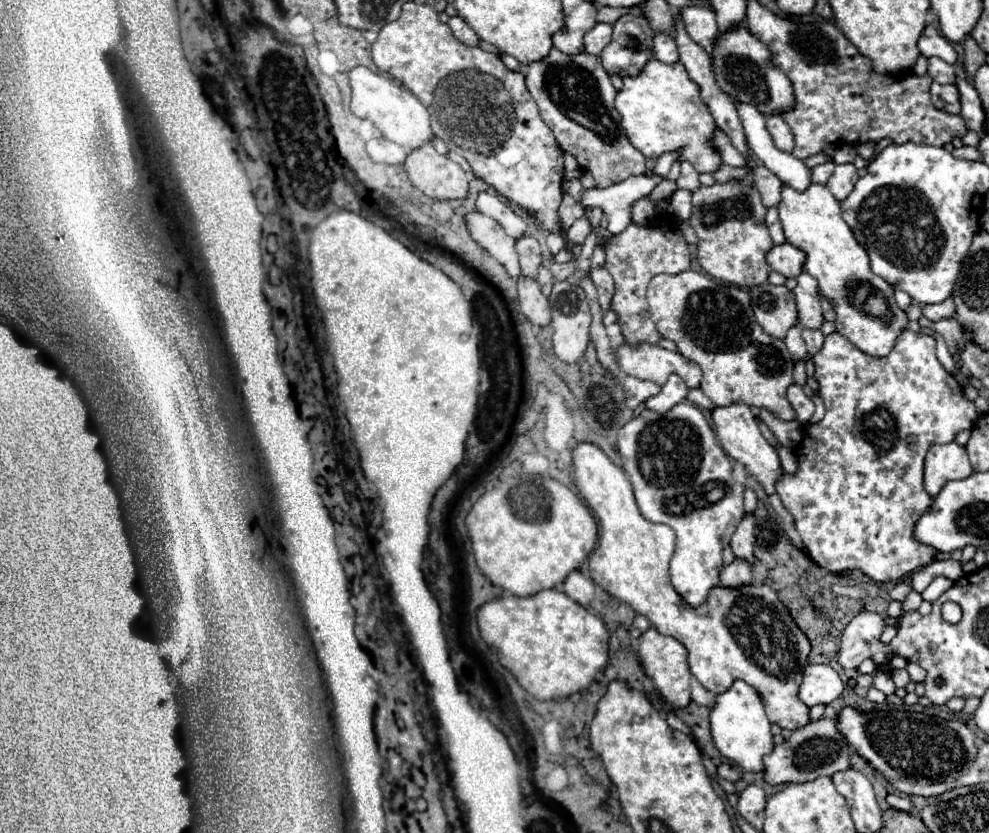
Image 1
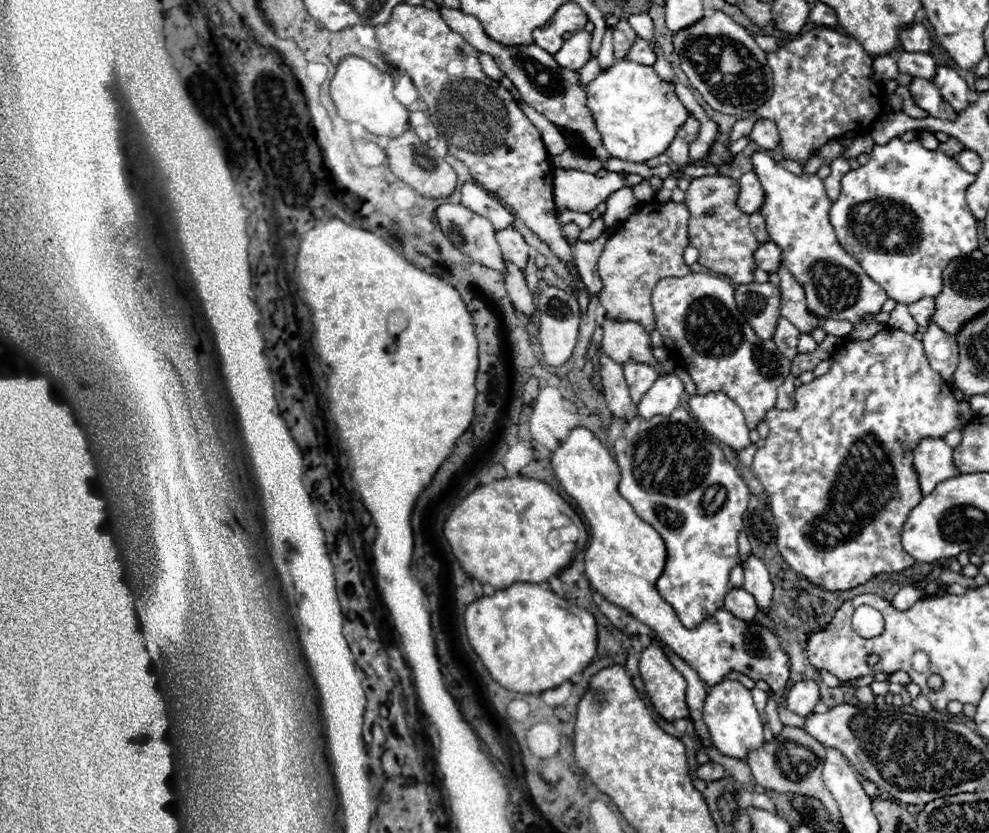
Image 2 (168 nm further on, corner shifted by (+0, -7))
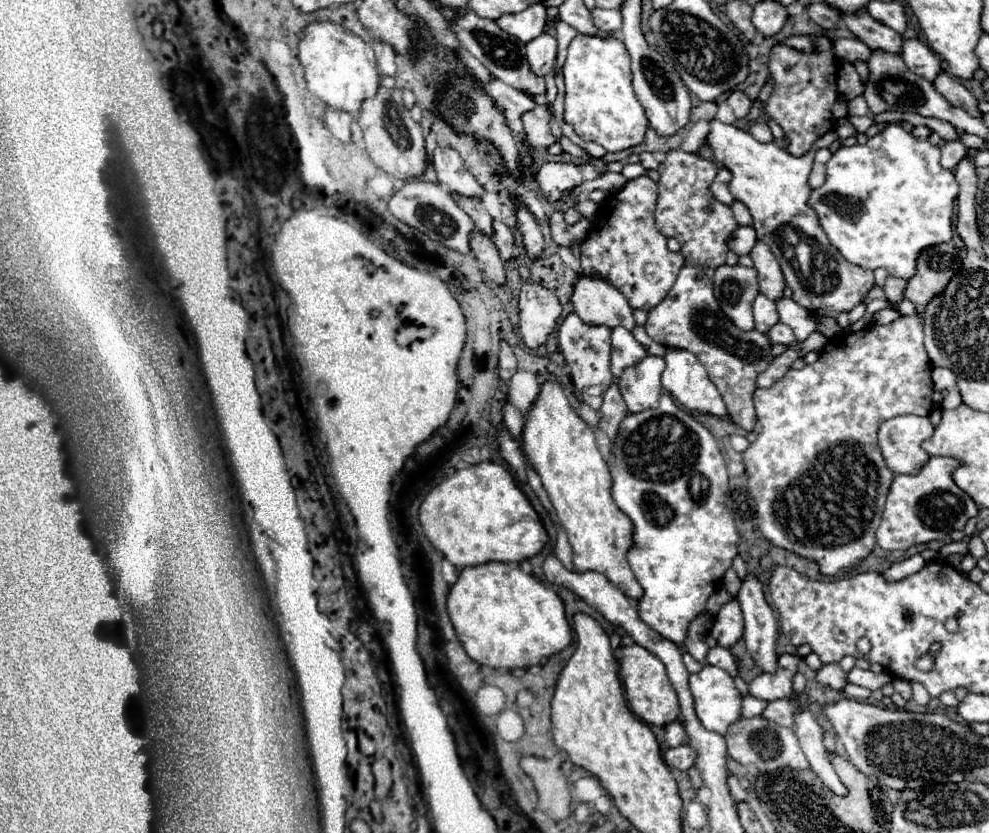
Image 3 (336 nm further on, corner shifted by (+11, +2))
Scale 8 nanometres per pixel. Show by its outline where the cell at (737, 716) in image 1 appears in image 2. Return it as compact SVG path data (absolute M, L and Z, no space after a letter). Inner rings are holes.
M724 679L722 683L710 687L702 709L702 717L708 725L708 733L712 733L712 745L726 757L748 761L748 753L764 745L762 717L754 705L750 689L746 689L740 681Z

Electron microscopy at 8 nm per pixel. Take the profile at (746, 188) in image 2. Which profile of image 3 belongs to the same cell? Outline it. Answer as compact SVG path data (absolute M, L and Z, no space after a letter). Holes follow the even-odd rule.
M721 168L719 174L715 176L713 184L709 186L713 198L719 200L719 202L723 202L723 204L727 204L727 206L731 206L735 202L733 194L729 192L729 180L731 180L731 172L727 168Z

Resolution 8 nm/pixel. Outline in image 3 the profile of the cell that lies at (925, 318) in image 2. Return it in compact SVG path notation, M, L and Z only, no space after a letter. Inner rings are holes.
M887 276L883 292L885 292L885 296L889 300L901 300L903 298L903 290L905 290L905 280L895 278L895 276Z

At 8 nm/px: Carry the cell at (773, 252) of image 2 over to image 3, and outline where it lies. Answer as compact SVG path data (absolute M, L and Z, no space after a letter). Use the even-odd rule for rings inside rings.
M741 226L729 238L729 250L735 252L737 256L743 256L743 254L749 254L751 252L751 248L753 248L755 242L757 242L755 230L751 226Z

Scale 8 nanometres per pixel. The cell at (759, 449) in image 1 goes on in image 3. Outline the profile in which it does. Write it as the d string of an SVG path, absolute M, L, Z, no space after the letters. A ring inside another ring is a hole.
M665 348L665 370L661 374L661 384L665 390L669 390L687 410L697 410L701 414L711 414L711 416L727 416L727 406L721 398L721 394L717 392L715 384L709 380L703 364L697 360L697 356L689 350L681 350L681 348Z

